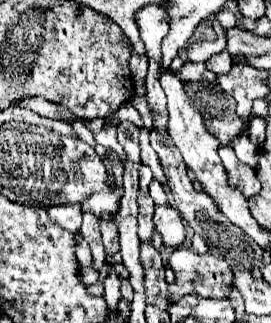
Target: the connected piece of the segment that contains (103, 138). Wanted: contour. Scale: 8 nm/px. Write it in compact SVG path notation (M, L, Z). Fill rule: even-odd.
M106 126L102 132L98 132L96 134L96 142L102 144L102 146L106 146L106 148L110 148L110 150L114 150L114 152L118 152L120 158L122 158L122 162L126 162L126 156L124 156L124 152L118 146L118 140L116 140L116 126Z

